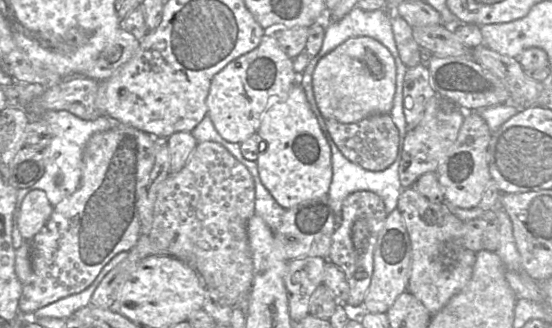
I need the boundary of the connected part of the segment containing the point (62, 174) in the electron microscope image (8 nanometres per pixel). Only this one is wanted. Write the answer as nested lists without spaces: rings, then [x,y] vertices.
[[[48,111],[41,117],[31,118],[31,121],[35,119],[45,120],[52,128],[53,137],[46,150],[45,173],[30,188],[31,191],[44,191],[53,208],[79,187],[82,175],[82,154],[91,136],[107,131],[120,123],[104,115],[95,120],[83,120],[66,111]]]

